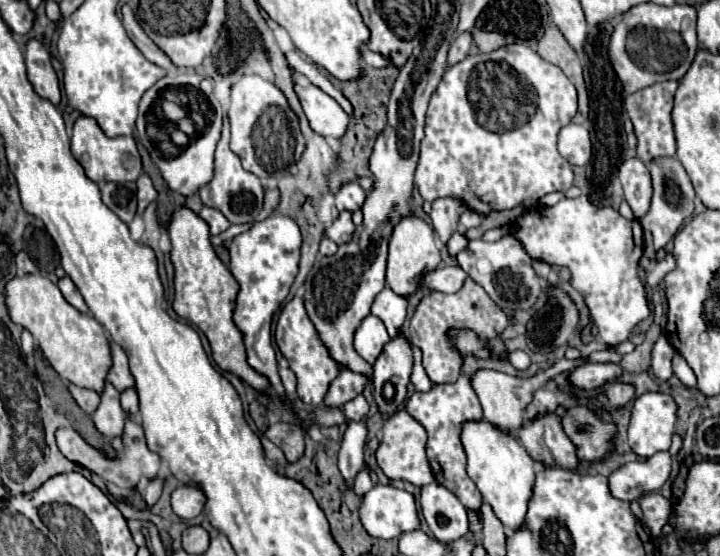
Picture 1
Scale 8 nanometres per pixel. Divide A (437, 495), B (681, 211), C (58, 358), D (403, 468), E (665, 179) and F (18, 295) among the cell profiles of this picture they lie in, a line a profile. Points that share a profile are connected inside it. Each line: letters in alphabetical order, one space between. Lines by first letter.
A
B E
C F
D

